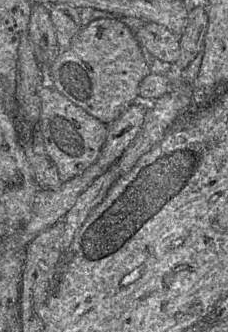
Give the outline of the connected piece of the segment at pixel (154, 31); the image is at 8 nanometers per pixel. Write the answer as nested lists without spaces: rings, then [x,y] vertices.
[[[145,22],[134,36],[142,49],[162,62],[173,64],[179,57],[179,37],[162,25]]]

